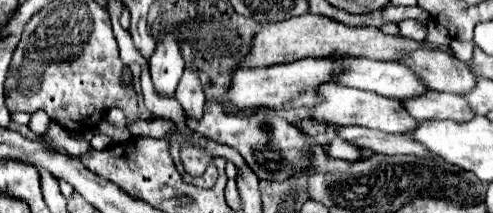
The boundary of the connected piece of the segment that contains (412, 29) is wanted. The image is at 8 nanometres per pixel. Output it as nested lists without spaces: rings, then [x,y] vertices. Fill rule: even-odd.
[[[406,20],[406,22],[400,22],[400,34],[404,38],[412,38],[416,42],[424,42],[426,40],[426,24],[424,22],[416,22],[416,20]]]

